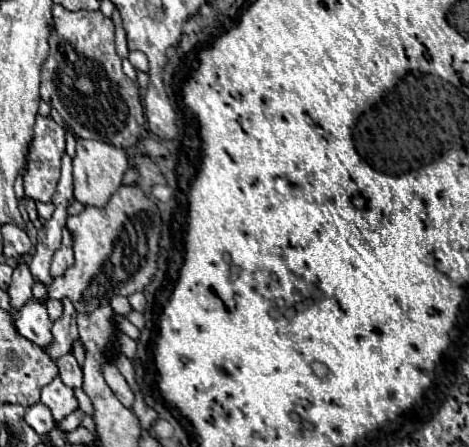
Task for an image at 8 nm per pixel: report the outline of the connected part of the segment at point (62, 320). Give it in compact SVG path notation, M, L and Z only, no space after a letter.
M69 299L63 301L63 307L63 315L53 323L53 343L49 347L43 347L53 359L69 353L73 341L77 339L77 311Z

